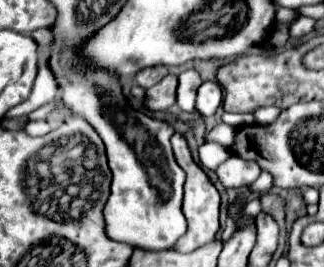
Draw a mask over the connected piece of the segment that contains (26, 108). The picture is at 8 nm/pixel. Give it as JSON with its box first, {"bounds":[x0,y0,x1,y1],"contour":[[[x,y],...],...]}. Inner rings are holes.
{"bounds":[21,58,57,114],"contour":[[[41,58],[39,74],[33,84],[33,92],[31,92],[29,100],[25,100],[25,104],[21,104],[21,114],[29,114],[29,112],[37,110],[39,106],[51,102],[53,98],[57,98],[57,84],[55,84],[55,78],[53,78],[45,58]]]}

